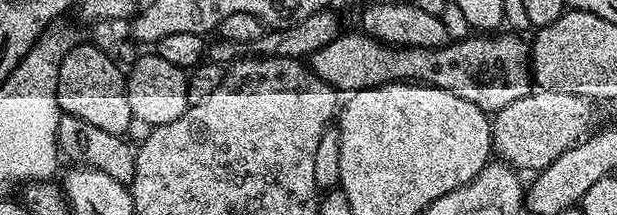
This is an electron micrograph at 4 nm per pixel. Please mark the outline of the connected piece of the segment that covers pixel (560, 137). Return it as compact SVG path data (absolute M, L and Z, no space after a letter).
M535 89L520 100L512 100L508 108L500 108L493 115L490 124L492 150L501 161L514 167L519 172L537 172L548 168L556 156L568 152L577 142L583 141L591 133L590 125L594 122L595 103L584 96L572 96L568 92L552 92L551 90Z

